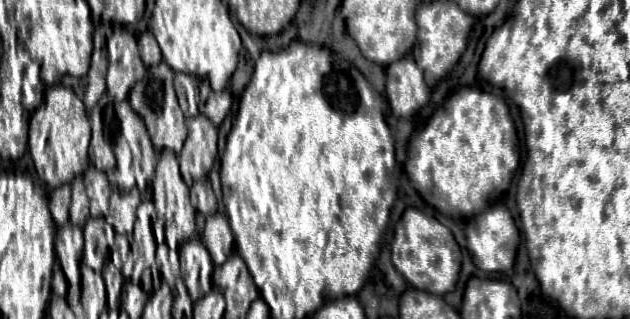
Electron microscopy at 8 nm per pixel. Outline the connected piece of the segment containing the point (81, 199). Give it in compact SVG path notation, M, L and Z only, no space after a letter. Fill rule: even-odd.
M77 176L77 180L73 180L71 186L73 186L73 202L71 202L71 210L69 210L71 222L75 226L85 226L85 222L89 218L89 200L87 200L87 194L83 188L83 178Z

